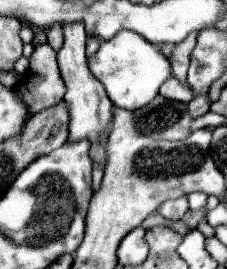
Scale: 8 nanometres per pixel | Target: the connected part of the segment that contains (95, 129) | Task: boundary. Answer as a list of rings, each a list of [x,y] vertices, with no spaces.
[[[81,22],[67,24],[67,26],[63,26],[63,34],[65,34],[65,44],[57,52],[57,62],[59,62],[63,82],[67,86],[67,92],[65,92],[65,98],[63,98],[63,102],[67,104],[67,112],[69,112],[67,144],[87,140],[91,144],[91,148],[89,148],[91,160],[97,162],[97,164],[105,164],[107,162],[107,146],[101,142],[101,136],[109,134],[109,124],[113,120],[113,104],[111,104],[103,84],[87,68],[87,56],[85,56],[87,34],[85,34],[83,24]]]

